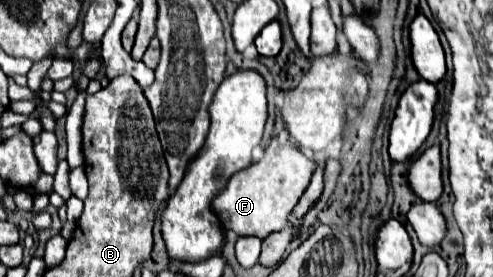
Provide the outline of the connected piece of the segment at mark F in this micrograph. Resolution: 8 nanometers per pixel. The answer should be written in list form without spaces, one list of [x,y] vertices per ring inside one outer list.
[[[273,139],[265,149],[263,159],[235,173],[219,193],[219,197],[211,201],[211,207],[225,231],[235,231],[239,237],[265,239],[271,233],[287,227],[287,217],[307,189],[313,167],[315,161],[307,159],[301,149],[295,149],[295,145],[291,145],[291,141],[279,143],[277,139]]]

